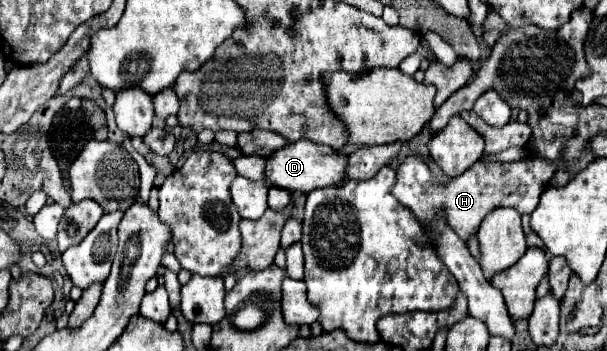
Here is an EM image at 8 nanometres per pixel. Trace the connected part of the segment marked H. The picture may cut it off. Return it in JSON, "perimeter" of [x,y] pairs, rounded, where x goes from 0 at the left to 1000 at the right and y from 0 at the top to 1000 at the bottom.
{"perimeter":[[[672,444],[652,473],[652,524],[649,524],[649,558],[659,581],[666,581],[692,644],[699,650],[702,672],[708,672],[708,689],[718,701],[715,667],[715,621],[728,610],[738,632],[738,644],[755,661],[755,672],[771,689],[778,667],[787,661],[791,632],[797,615],[820,593],[820,587],[847,587],[857,598],[857,610],[876,610],[880,593],[890,575],[893,547],[900,530],[906,530],[909,501],[916,496],[916,467],[909,456],[896,456],[893,444],[867,444],[857,462],[784,462],[771,490],[764,490],[755,507],[741,507],[738,519],[725,519],[712,501],[705,467],[689,444]]]}

